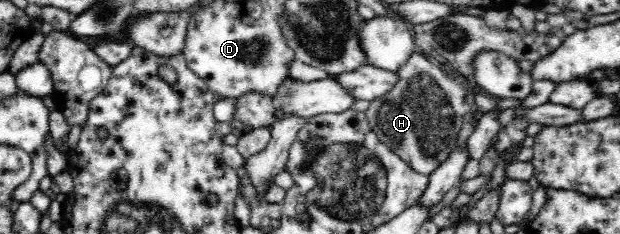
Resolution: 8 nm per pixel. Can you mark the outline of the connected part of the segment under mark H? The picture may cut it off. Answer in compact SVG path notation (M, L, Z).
M420 51L412 54L410 62L406 62L406 66L398 71L400 79L394 88L384 96L372 101L365 112L376 137L420 174L429 175L437 166L440 166L442 161L448 158L450 150L458 142L459 132L463 126L464 112L477 108L476 103L474 103L474 96L470 91L457 81L448 78L445 71L449 70L426 58Z

